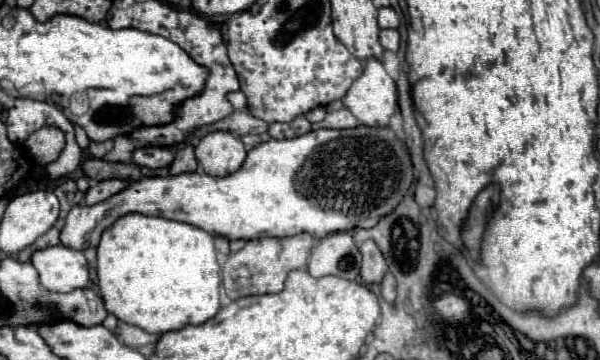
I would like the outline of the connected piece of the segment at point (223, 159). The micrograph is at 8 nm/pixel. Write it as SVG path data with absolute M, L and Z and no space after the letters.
M222 130L206 134L194 148L194 154L204 172L210 176L232 174L242 166L246 158L246 150L240 136Z

